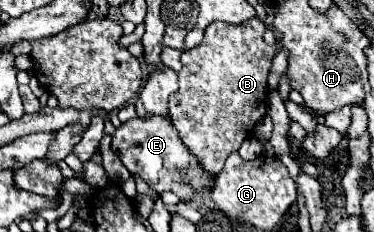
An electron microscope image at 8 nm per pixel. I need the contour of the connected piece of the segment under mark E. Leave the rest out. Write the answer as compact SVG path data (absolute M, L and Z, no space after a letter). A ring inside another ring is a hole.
M150 115L148 119L132 119L116 129L112 147L120 155L124 167L132 175L140 175L158 195L162 195L164 191L172 191L186 203L198 191L206 191L214 181L214 175L206 173L196 157L188 151L188 147L184 147L170 119L158 115Z

